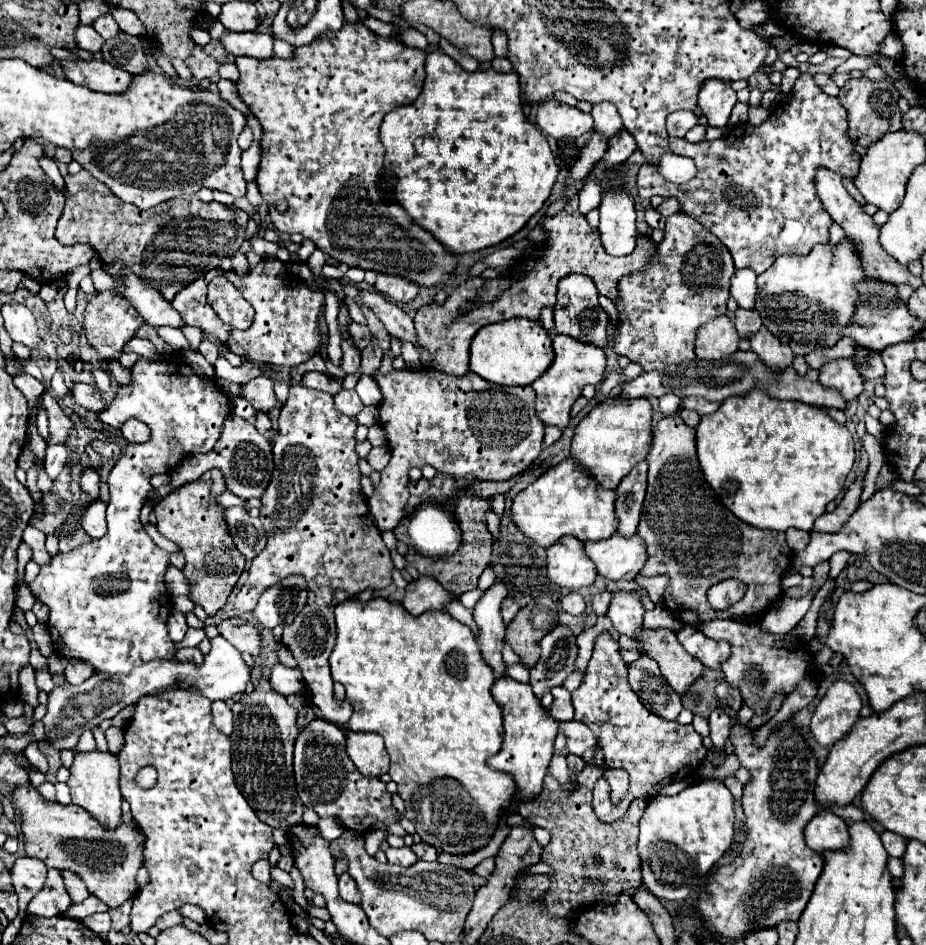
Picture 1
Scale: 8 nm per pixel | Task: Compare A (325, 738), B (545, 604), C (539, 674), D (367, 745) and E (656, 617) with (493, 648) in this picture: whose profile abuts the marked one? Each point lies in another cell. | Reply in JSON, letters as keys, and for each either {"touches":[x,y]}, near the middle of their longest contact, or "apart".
{"A":"apart","B":{"touches":[504,634]},"C":"apart","D":"apart","E":"apart"}

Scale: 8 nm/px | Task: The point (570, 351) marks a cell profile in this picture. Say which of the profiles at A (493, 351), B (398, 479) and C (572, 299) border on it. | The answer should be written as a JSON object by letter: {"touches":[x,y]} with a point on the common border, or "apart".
{"A":{"touches":[550,364]},"B":{"touches":[535,407]},"C":{"touches":[580,340]}}

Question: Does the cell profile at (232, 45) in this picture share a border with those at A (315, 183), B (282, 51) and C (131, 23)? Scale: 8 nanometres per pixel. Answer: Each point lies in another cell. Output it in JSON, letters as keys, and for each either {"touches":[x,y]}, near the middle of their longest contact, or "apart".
{"A":{"touches":[254,56]},"B":{"touches":[272,46]},"C":"apart"}

